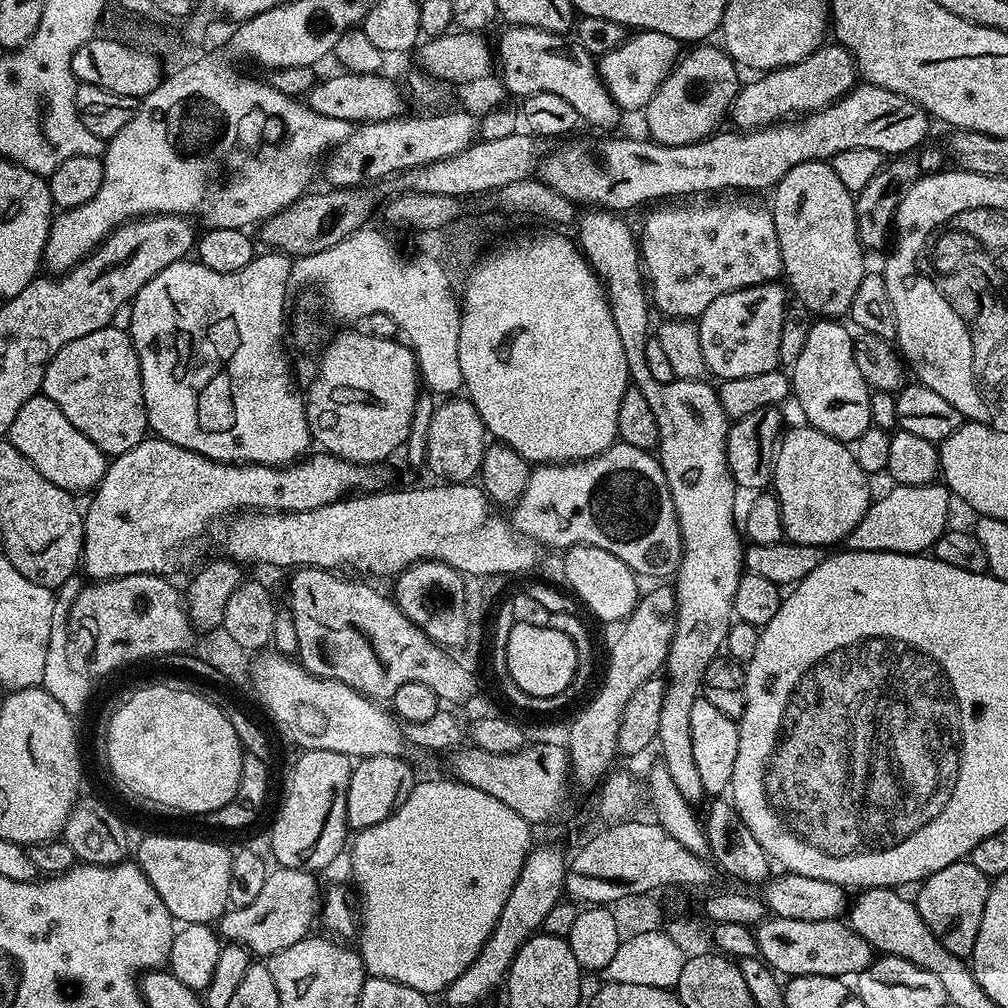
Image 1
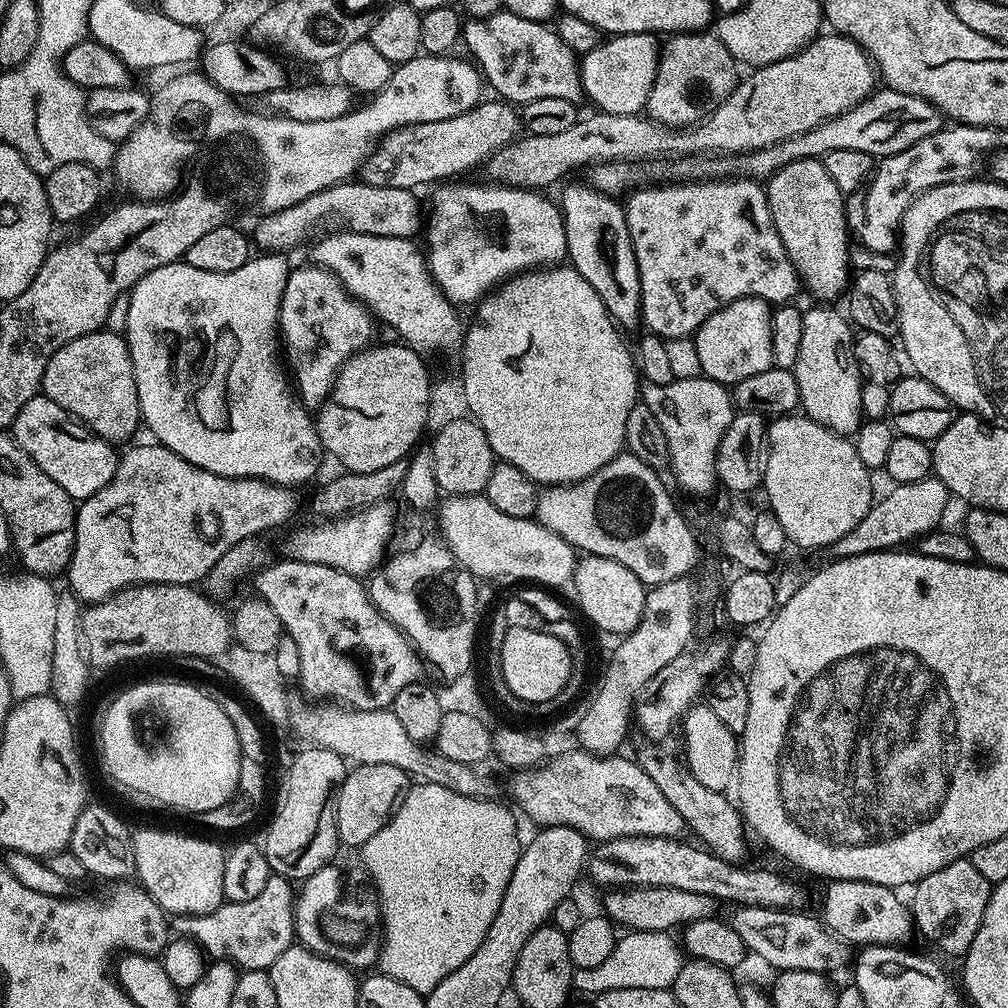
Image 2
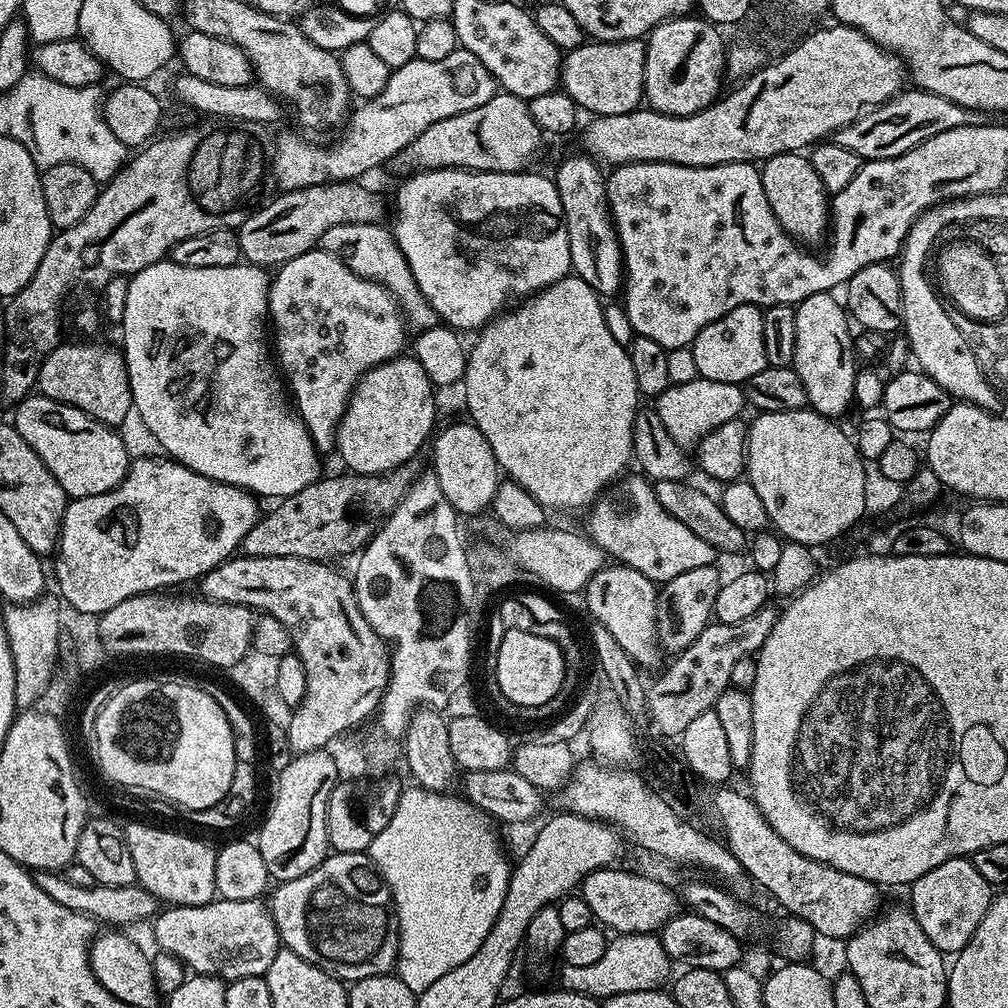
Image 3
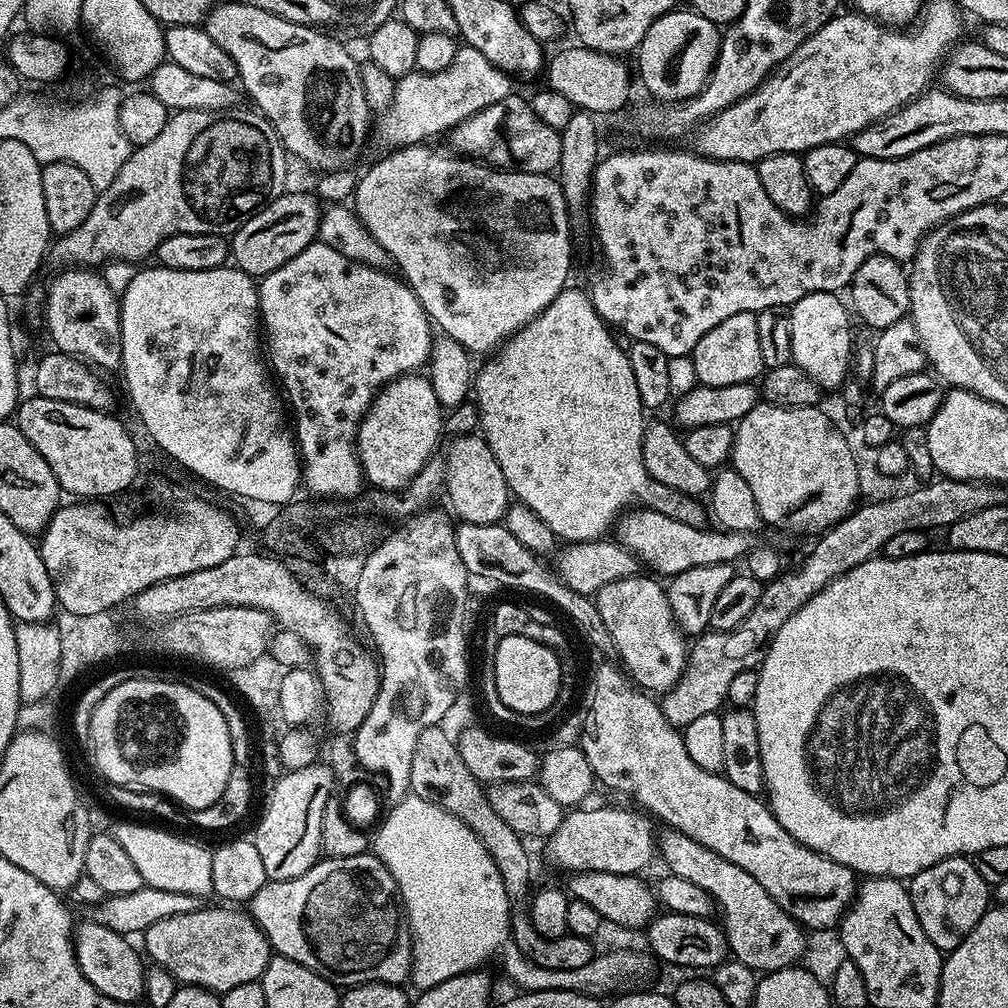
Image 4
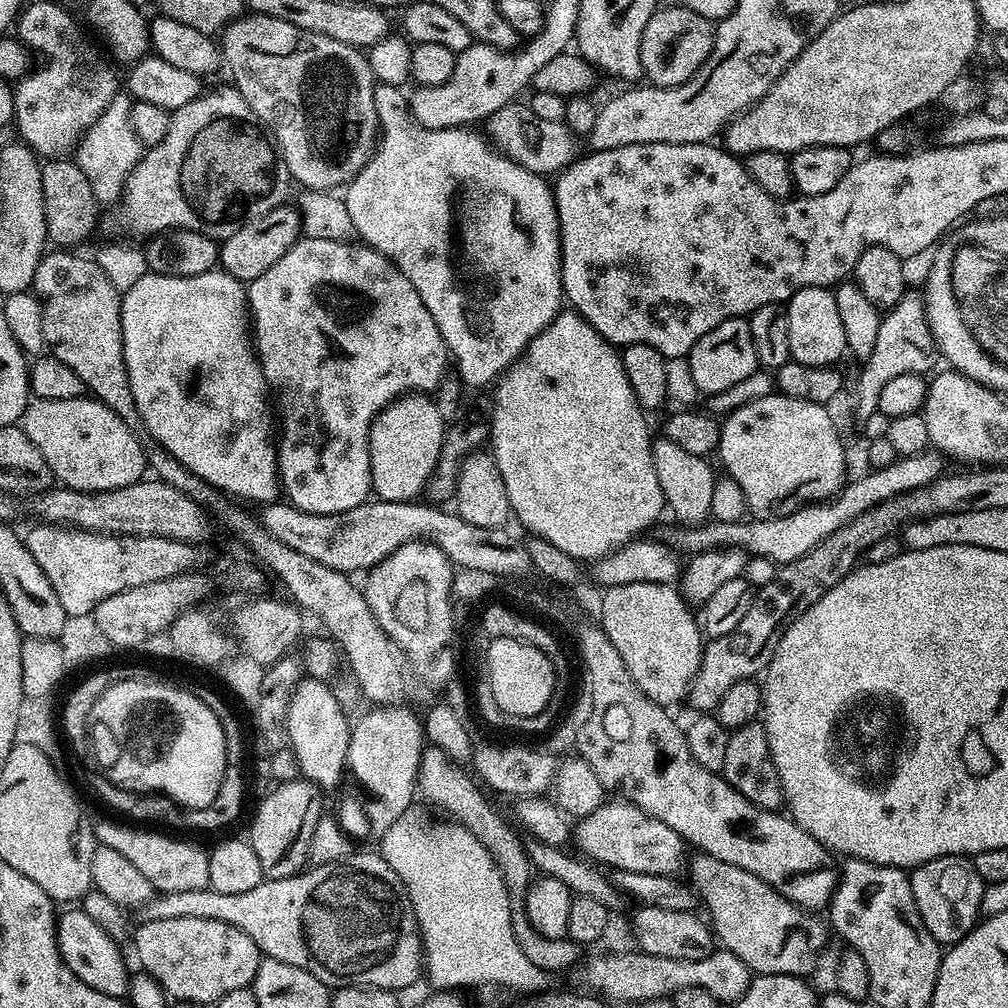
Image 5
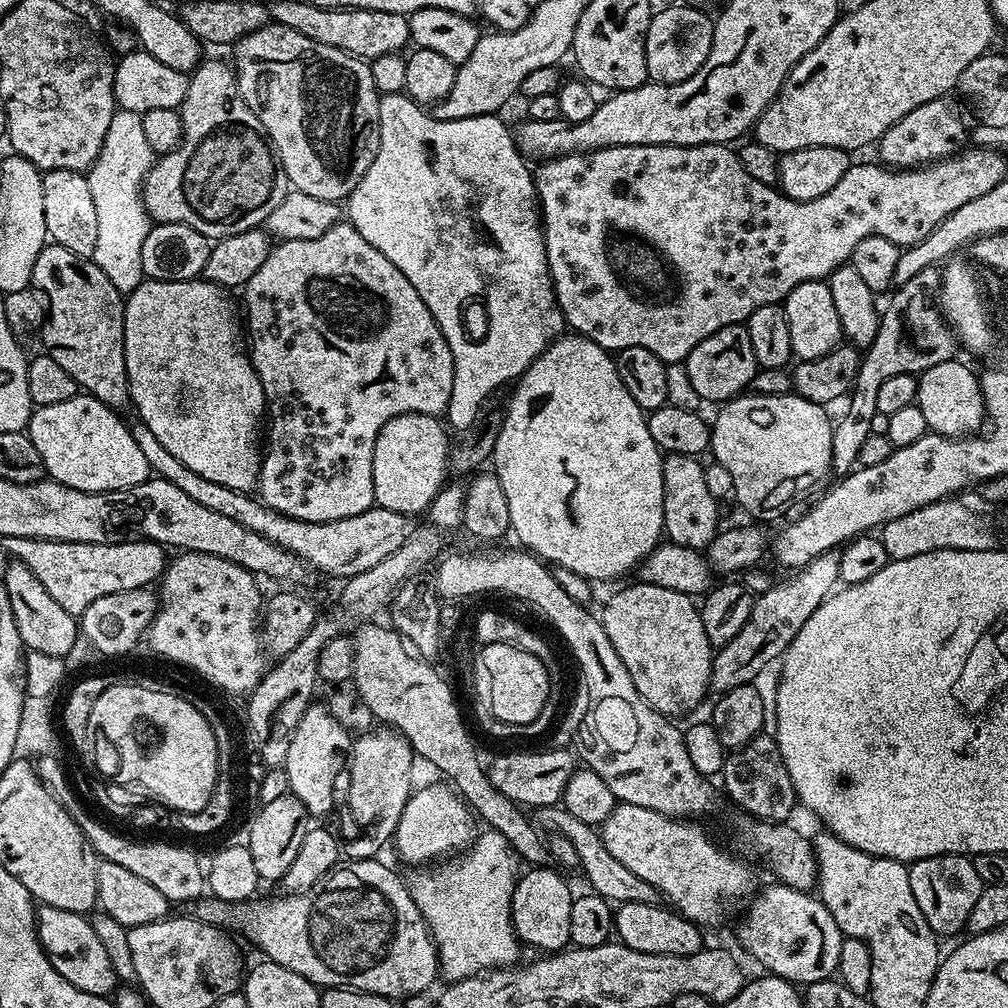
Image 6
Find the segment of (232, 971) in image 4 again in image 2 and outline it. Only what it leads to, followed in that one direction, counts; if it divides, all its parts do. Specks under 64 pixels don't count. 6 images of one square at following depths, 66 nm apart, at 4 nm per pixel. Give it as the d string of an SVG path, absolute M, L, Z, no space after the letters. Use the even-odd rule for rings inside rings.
M272 875L266 886L250 902L237 904L222 903L205 916L178 916L174 920L181 937L193 940L201 948L205 957L212 960L223 960L236 965L240 970L267 970L287 948L293 947L296 934L296 913L294 911L294 884L285 876Z

